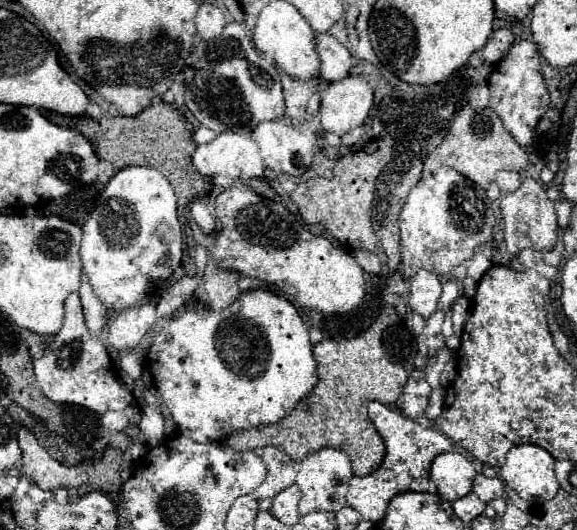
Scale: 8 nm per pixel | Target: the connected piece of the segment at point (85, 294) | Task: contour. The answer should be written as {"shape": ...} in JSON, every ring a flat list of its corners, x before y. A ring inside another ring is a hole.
{"shape":[[83,275,81,277,81,285,79,285,79,299,81,299,81,305,83,305,83,313,85,313,85,323,87,323,87,329,93,337,99,337,101,331,103,331,103,325,105,325,105,313,107,313,107,307,95,297,87,277]]}

